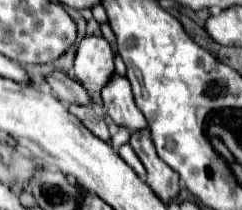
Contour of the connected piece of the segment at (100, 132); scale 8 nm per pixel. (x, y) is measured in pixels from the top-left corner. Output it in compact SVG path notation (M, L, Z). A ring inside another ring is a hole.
M69 106L69 112L73 116L77 116L83 122L83 126L87 130L91 130L97 138L101 138L105 142L111 140L111 132L95 108L91 108L91 106Z

